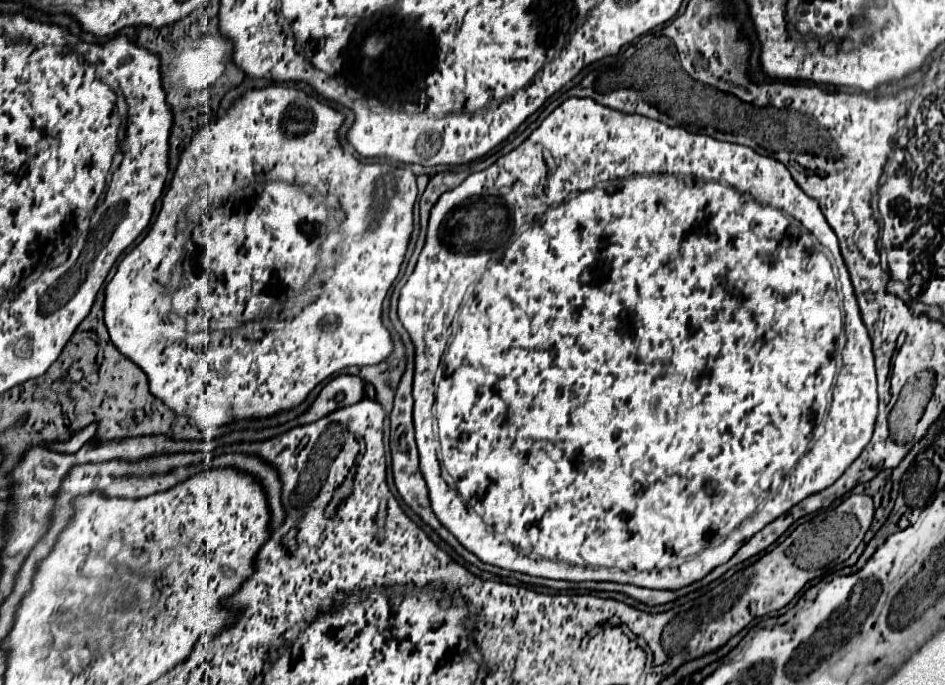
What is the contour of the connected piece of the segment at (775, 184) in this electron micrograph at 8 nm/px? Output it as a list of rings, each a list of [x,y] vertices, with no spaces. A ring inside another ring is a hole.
[[[567,98],[567,100],[565,100],[565,102],[563,102],[563,104],[561,104],[561,106],[557,106],[557,108],[555,108],[555,110],[553,110],[553,112],[551,112],[551,114],[549,114],[549,116],[547,116],[547,118],[545,118],[545,120],[543,120],[543,122],[541,122],[541,126],[539,126],[539,128],[537,128],[537,130],[533,130],[533,132],[531,132],[531,136],[529,136],[529,138],[527,138],[527,140],[525,140],[525,142],[523,142],[523,144],[521,144],[521,146],[517,146],[517,148],[515,148],[515,150],[513,150],[513,152],[509,152],[509,154],[505,154],[505,156],[501,156],[501,158],[499,158],[499,160],[497,160],[497,162],[495,162],[495,164],[493,164],[493,166],[489,166],[489,168],[487,168],[487,170],[481,170],[481,172],[475,172],[475,174],[471,174],[471,176],[467,176],[467,178],[465,178],[465,180],[463,180],[463,184],[459,184],[459,186],[457,186],[457,188],[455,188],[455,190],[451,190],[451,192],[445,192],[445,194],[443,194],[443,196],[441,196],[441,198],[439,198],[439,202],[437,202],[437,204],[435,204],[435,206],[433,206],[433,210],[431,210],[431,218],[429,218],[429,228],[427,228],[427,242],[425,242],[425,248],[423,248],[423,252],[421,252],[421,256],[419,256],[419,260],[417,260],[417,266],[415,266],[415,272],[413,272],[413,274],[411,274],[411,276],[409,276],[409,280],[407,280],[407,284],[405,284],[405,286],[403,286],[403,290],[401,290],[401,298],[399,298],[399,320],[401,320],[401,322],[403,322],[403,326],[405,326],[405,330],[407,330],[407,332],[409,332],[409,336],[411,336],[411,340],[413,340],[413,344],[415,344],[415,368],[414,368],[414,377],[413,377],[413,385],[412,385],[412,391],[413,391],[413,392],[412,392],[412,396],[413,396],[413,399],[414,399],[414,405],[413,405],[413,407],[414,407],[414,408],[413,408],[413,423],[414,423],[414,424],[413,424],[413,425],[414,425],[414,430],[415,430],[415,439],[416,439],[416,440],[415,440],[415,441],[416,441],[416,445],[417,445],[417,449],[418,449],[418,453],[419,453],[419,468],[420,468],[420,470],[421,470],[421,473],[422,473],[422,474],[423,474],[423,478],[425,478],[425,482],[427,482],[427,486],[429,486],[429,496],[431,496],[431,504],[433,504],[433,510],[435,510],[435,516],[437,516],[437,518],[439,518],[439,522],[441,522],[441,524],[443,524],[443,526],[445,526],[445,528],[447,528],[447,530],[449,530],[449,532],[451,532],[451,534],[453,534],[453,536],[455,536],[455,538],[457,538],[457,540],[459,540],[459,542],[461,542],[461,544],[463,544],[463,546],[465,546],[465,548],[467,548],[467,550],[469,550],[469,552],[473,552],[473,554],[475,554],[475,556],[479,556],[479,558],[481,558],[481,560],[483,560],[483,562],[487,562],[487,564],[493,564],[493,566],[499,566],[499,568],[505,568],[505,570],[515,570],[515,572],[523,572],[523,574],[529,574],[529,576],[541,576],[541,578],[553,578],[553,580],[571,580],[571,582],[585,582],[585,580],[595,580],[595,582],[619,582],[619,584],[633,584],[633,586],[641,586],[641,588],[653,588],[653,590],[679,590],[679,588],[685,588],[685,586],[689,586],[689,584],[693,584],[693,582],[697,582],[697,580],[701,580],[701,578],[705,578],[705,576],[707,576],[707,574],[709,574],[709,572],[711,572],[711,570],[713,570],[713,568],[717,568],[717,566],[721,566],[721,564],[725,564],[725,562],[727,562],[727,560],[729,560],[729,558],[731,558],[731,556],[733,556],[733,554],[735,554],[735,552],[737,552],[737,550],[739,550],[739,548],[741,548],[741,544],[745,544],[745,542],[747,542],[747,540],[749,540],[749,538],[751,538],[751,536],[755,536],[755,532],[757,532],[757,530],[761,530],[761,528],[765,528],[765,526],[767,526],[767,524],[769,524],[769,522],[773,522],[773,520],[775,520],[775,518],[779,518],[779,516],[781,516],[781,514],[785,514],[785,512],[789,512],[789,508],[793,508],[793,506],[795,506],[795,504],[799,504],[799,502],[801,502],[801,500],[805,500],[805,498],[807,498],[807,496],[811,496],[811,494],[817,494],[817,492],[821,492],[821,490],[825,490],[825,488],[827,488],[827,486],[831,486],[831,484],[833,484],[833,482],[835,482],[835,480],[837,480],[837,478],[839,478],[839,476],[841,476],[841,474],[843,474],[843,472],[845,472],[845,470],[847,470],[847,466],[849,466],[849,464],[851,464],[851,462],[853,462],[853,460],[855,460],[855,458],[857,458],[857,456],[859,456],[859,454],[861,454],[861,450],[863,450],[863,448],[865,448],[865,446],[867,446],[867,442],[869,442],[869,440],[871,440],[871,434],[873,434],[873,426],[875,426],[875,418],[877,418],[877,380],[875,380],[875,366],[873,366],[873,352],[871,352],[871,338],[869,338],[869,334],[867,334],[867,330],[865,330],[865,324],[863,324],[863,320],[861,320],[861,314],[859,314],[859,306],[857,306],[857,300],[855,300],[855,292],[853,292],[853,286],[851,286],[851,280],[849,280],[849,272],[847,272],[847,268],[845,268],[845,262],[844,262],[844,260],[843,260],[843,257],[842,257],[842,256],[841,256],[841,252],[840,252],[840,248],[839,248],[839,242],[838,242],[838,239],[837,239],[837,236],[835,236],[835,232],[833,232],[833,230],[831,230],[831,226],[829,226],[829,224],[827,224],[827,220],[825,220],[825,216],[823,216],[823,212],[821,212],[821,208],[819,208],[819,204],[817,204],[817,202],[815,202],[815,200],[813,200],[813,198],[809,198],[809,196],[807,196],[807,194],[805,194],[805,192],[803,192],[803,190],[801,190],[801,188],[799,188],[799,186],[797,186],[797,182],[793,182],[793,178],[791,178],[791,174],[789,174],[789,170],[787,170],[787,168],[785,168],[785,166],[783,166],[783,164],[781,164],[781,162],[777,162],[777,160],[773,160],[773,158],[767,158],[767,156],[761,156],[761,154],[757,154],[757,152],[753,152],[753,150],[751,150],[751,148],[747,148],[747,146],[741,146],[741,144],[731,144],[731,142],[719,142],[719,140],[713,140],[713,138],[711,138],[711,136],[705,136],[705,134],[691,134],[691,132],[687,132],[687,130],[683,130],[683,128],[669,128],[669,126],[667,126],[667,124],[661,124],[661,122],[659,122],[659,120],[649,120],[649,118],[645,118],[645,116],[637,116],[637,114],[625,114],[625,112],[617,112],[617,110],[611,110],[611,108],[605,108],[605,106],[601,106],[601,104],[597,104],[597,102],[595,102],[595,100],[591,100],[591,98]],[[545,148],[547,148],[547,150],[549,150],[549,152],[553,152],[553,158],[554,158],[554,159],[555,159],[555,162],[557,162],[557,170],[555,170],[555,172],[553,172],[553,174],[551,174],[551,176],[549,176],[549,180],[545,180],[545,174],[547,174],[547,164],[545,164],[545,160],[543,160],[543,150],[545,150]],[[571,192],[581,192],[581,194],[577,194],[577,196],[575,196],[575,198],[571,198],[571,200],[565,200],[565,198],[567,198],[567,196],[569,196],[569,194],[571,194]],[[543,212],[545,212],[545,216],[543,216],[543,218],[541,218],[541,220],[535,220],[535,222],[533,222],[533,224],[531,224],[531,226],[529,226],[529,228],[527,228],[527,230],[525,230],[525,232],[523,232],[523,234],[521,234],[521,236],[519,236],[519,238],[515,238],[515,236],[517,236],[517,232],[519,232],[519,228],[521,228],[521,226],[523,226],[523,224],[527,224],[527,222],[531,222],[531,220],[533,220],[533,218],[535,218],[535,216],[539,216],[539,214],[543,214]],[[471,284],[475,284],[475,292],[471,292],[471,296],[469,296],[469,300],[467,300],[467,304],[465,304],[465,306],[461,306],[461,302],[463,302],[463,296],[465,296],[465,292],[467,292],[467,288],[469,288],[469,286],[471,286]],[[459,308],[461,308],[461,312],[459,312],[459,316],[457,316],[457,324],[459,324],[459,329],[458,329],[458,331],[457,331],[457,334],[456,334],[456,335],[455,335],[455,336],[454,336],[454,339],[453,339],[453,341],[452,341],[452,342],[451,342],[451,346],[449,346],[449,350],[447,350],[447,354],[445,354],[445,356],[443,356],[443,352],[445,352],[445,346],[447,346],[447,340],[449,340],[449,337],[451,337],[451,335],[452,335],[452,322],[453,322],[453,319],[454,319],[454,318],[455,318],[455,314],[457,314],[457,310],[459,310]],[[441,356],[443,356],[443,366],[445,366],[445,372],[443,372],[443,378],[441,378],[441,382],[439,382],[439,388],[437,388],[437,392],[433,392],[433,391],[436,391],[436,386],[435,386],[435,384],[434,384],[434,383],[433,383],[433,382],[434,382],[434,377],[435,377],[435,373],[436,373],[436,371],[437,371],[437,369],[438,369],[438,368],[439,368],[439,366],[440,366],[440,363],[441,363]],[[434,403],[435,403],[435,408],[437,408],[437,414],[435,414],[435,416],[437,416],[437,424],[439,424],[439,432],[437,432],[437,434],[439,434],[439,446],[437,446],[437,442],[435,442],[435,434],[433,434],[433,412],[432,412],[432,410],[433,410],[433,405],[434,405]],[[715,540],[723,540],[723,542],[721,542],[721,544],[719,544],[719,546],[713,546],[713,542],[715,542]]]

